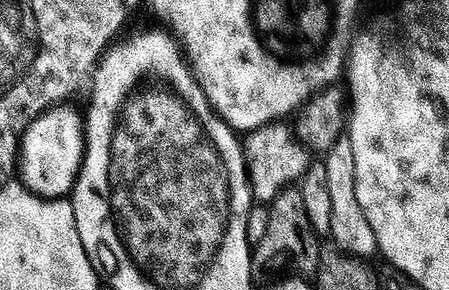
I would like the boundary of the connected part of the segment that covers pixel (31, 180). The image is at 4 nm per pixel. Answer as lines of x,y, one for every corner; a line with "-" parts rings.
59,106
43,113
24,134
20,146
18,176
24,185
44,200
62,200
71,197
72,188
80,176
84,162
85,137
72,136
72,112
68,106

